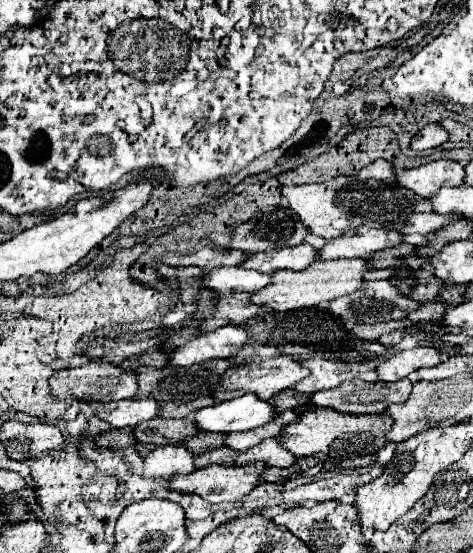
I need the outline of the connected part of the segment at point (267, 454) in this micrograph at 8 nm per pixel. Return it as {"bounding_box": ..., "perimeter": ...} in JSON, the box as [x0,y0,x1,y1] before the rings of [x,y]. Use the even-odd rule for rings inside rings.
{"bounding_box":[233,438,297,468],"perimeter":[[[267,438],[263,442],[259,442],[257,446],[241,452],[233,464],[235,466],[243,466],[249,460],[257,460],[263,462],[265,466],[275,466],[275,468],[289,468],[291,464],[295,464],[297,458],[293,458],[285,448],[279,448],[279,444],[275,444],[275,438]]]}

